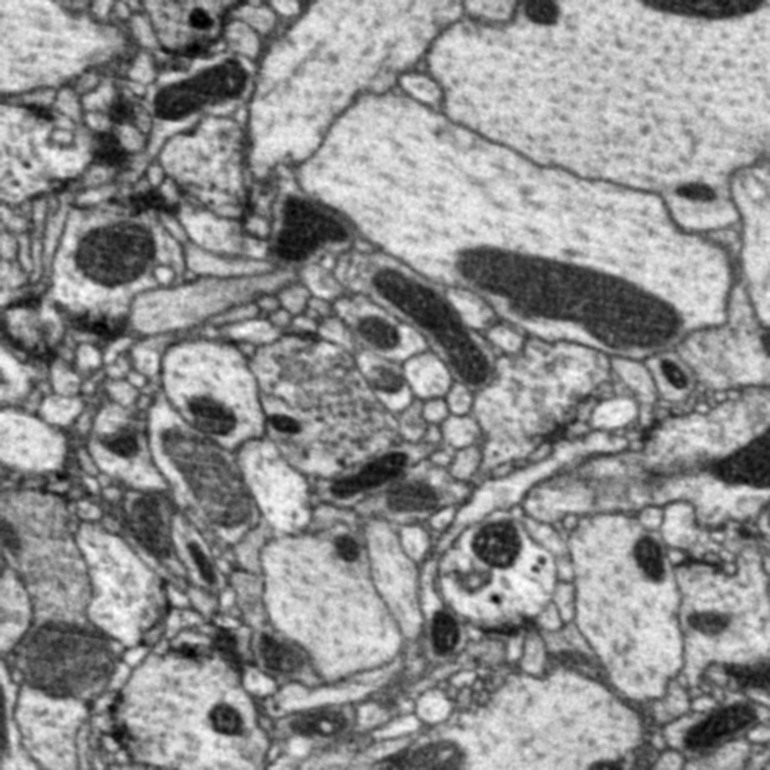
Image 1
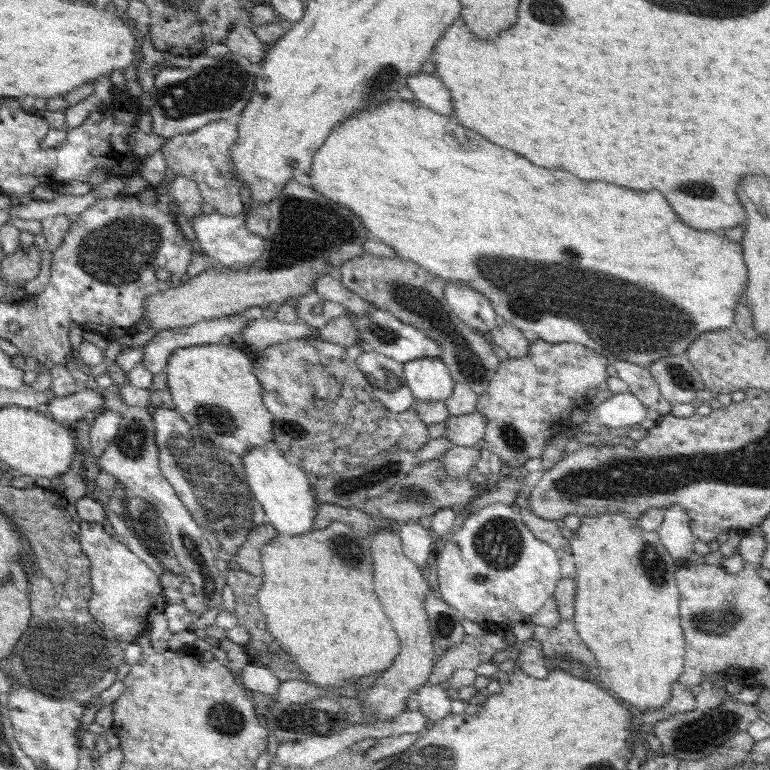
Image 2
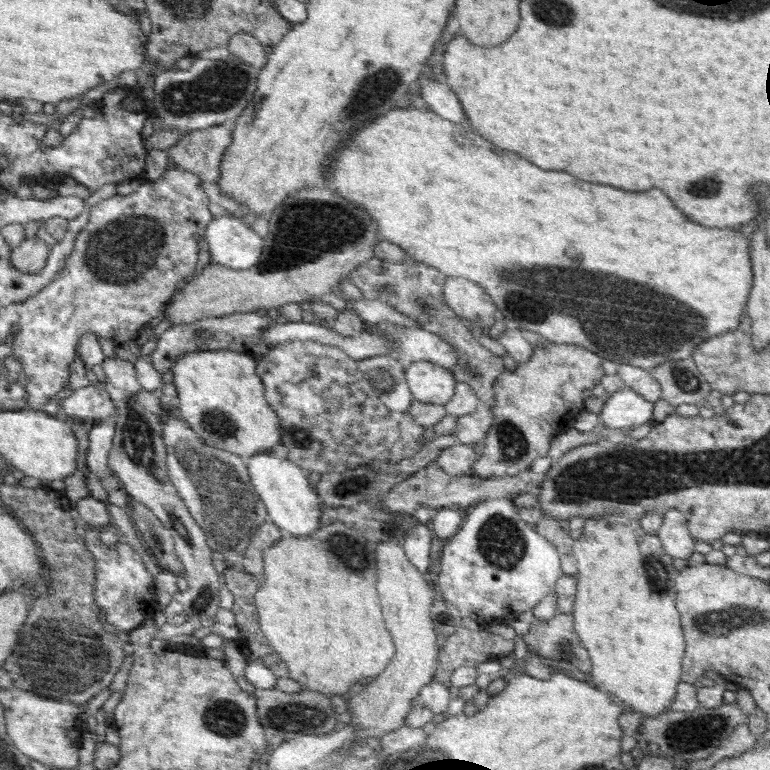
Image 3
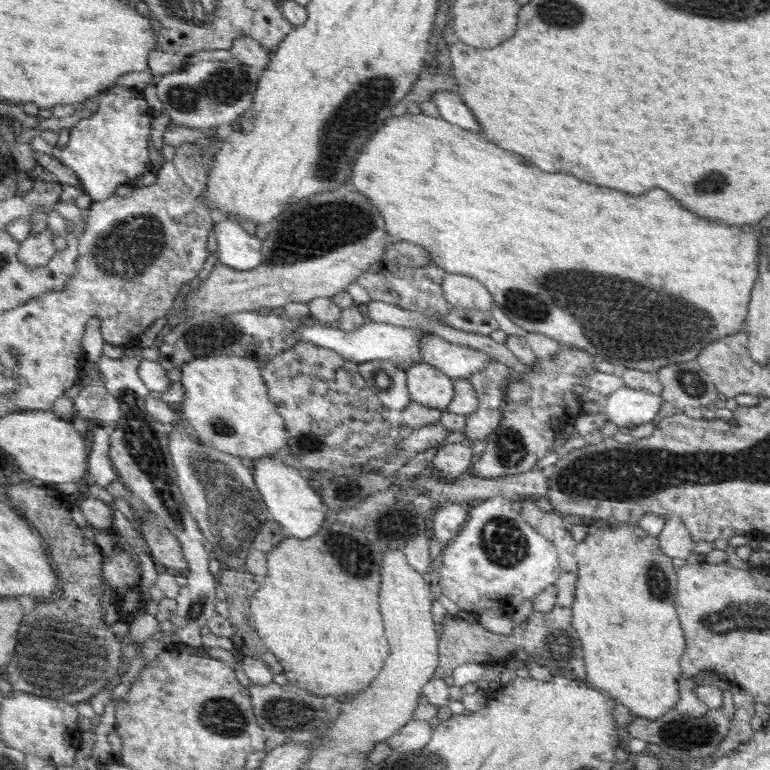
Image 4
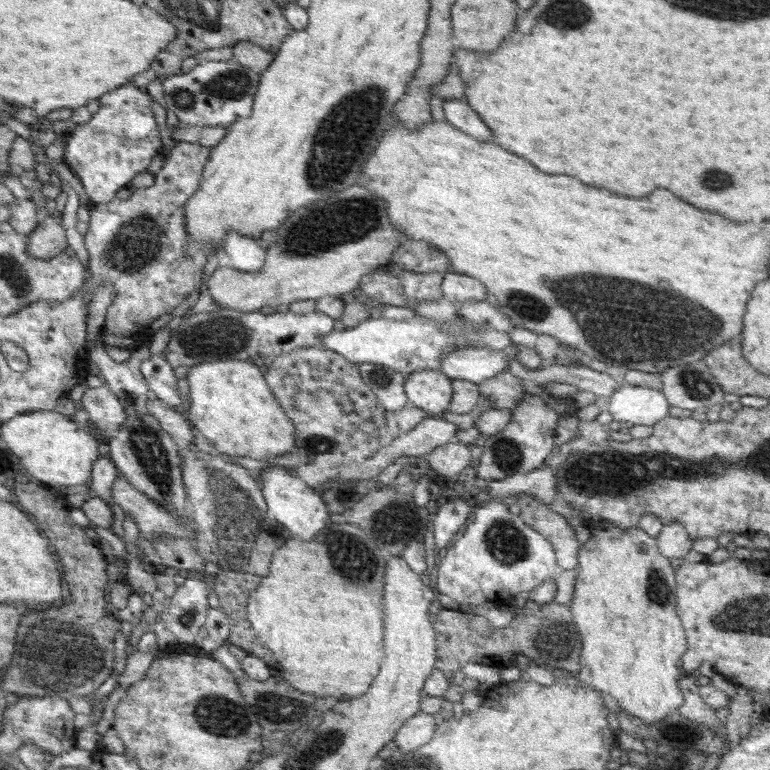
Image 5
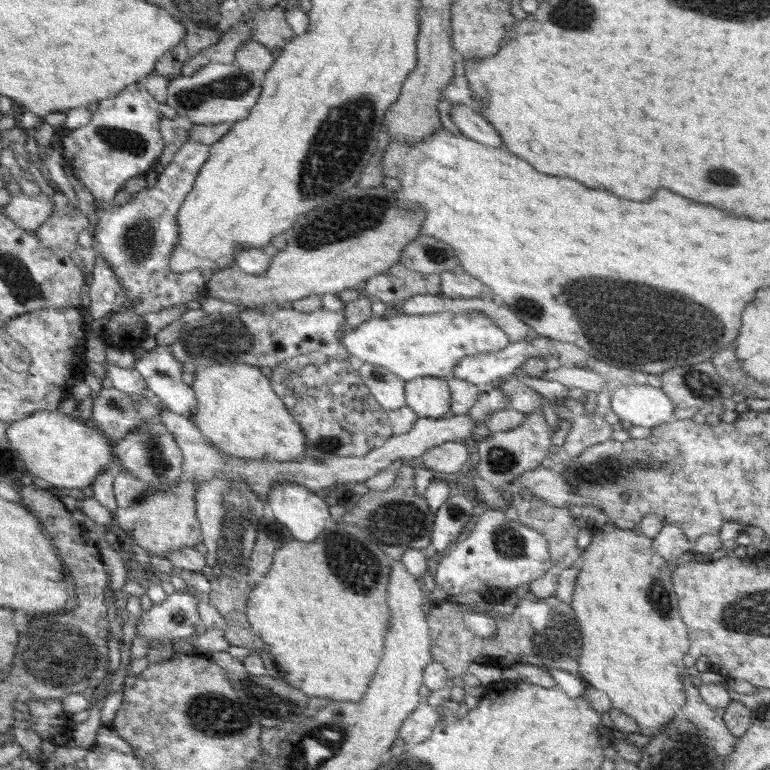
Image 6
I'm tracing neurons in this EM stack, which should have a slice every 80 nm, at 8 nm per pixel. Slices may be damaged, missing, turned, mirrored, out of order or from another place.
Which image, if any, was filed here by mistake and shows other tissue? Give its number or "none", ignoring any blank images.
none

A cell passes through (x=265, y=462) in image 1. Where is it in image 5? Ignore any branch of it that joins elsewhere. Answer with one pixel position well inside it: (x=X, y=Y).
(x=290, y=499)

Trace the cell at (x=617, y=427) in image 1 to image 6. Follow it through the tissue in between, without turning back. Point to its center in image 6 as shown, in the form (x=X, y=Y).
(x=642, y=405)

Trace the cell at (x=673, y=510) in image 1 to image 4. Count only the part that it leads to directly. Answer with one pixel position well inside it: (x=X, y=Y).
(x=676, y=541)

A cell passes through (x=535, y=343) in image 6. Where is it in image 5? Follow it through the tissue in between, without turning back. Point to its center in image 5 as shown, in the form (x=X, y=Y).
(x=475, y=365)

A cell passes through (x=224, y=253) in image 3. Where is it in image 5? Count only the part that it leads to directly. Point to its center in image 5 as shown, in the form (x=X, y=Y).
(x=246, y=255)

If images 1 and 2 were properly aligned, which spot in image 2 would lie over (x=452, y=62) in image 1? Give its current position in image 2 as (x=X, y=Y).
(x=452, y=62)

